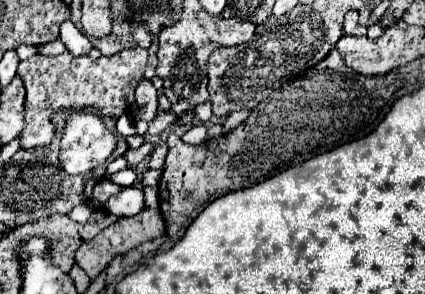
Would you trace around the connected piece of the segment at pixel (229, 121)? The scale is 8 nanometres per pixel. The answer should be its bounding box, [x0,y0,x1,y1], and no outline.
[224,109,250,133]

